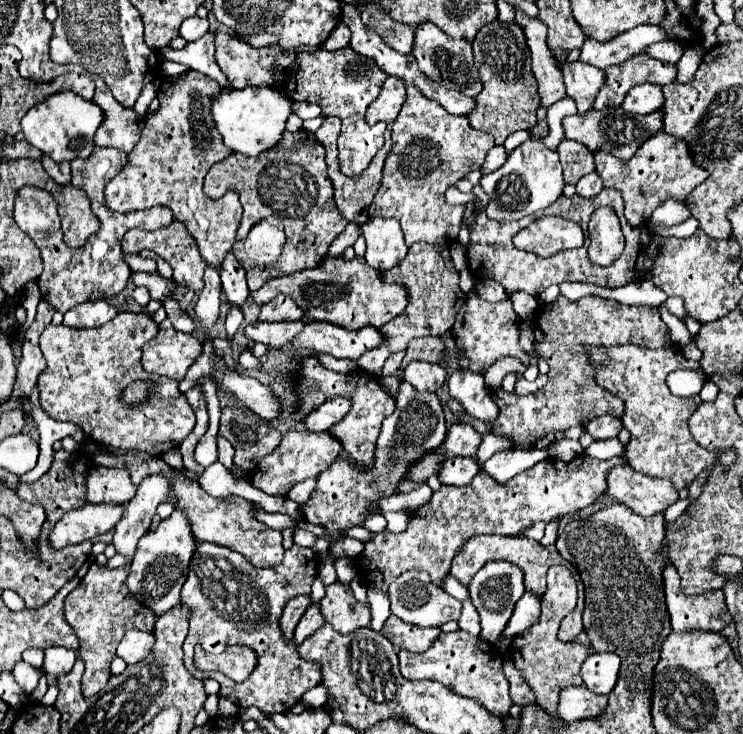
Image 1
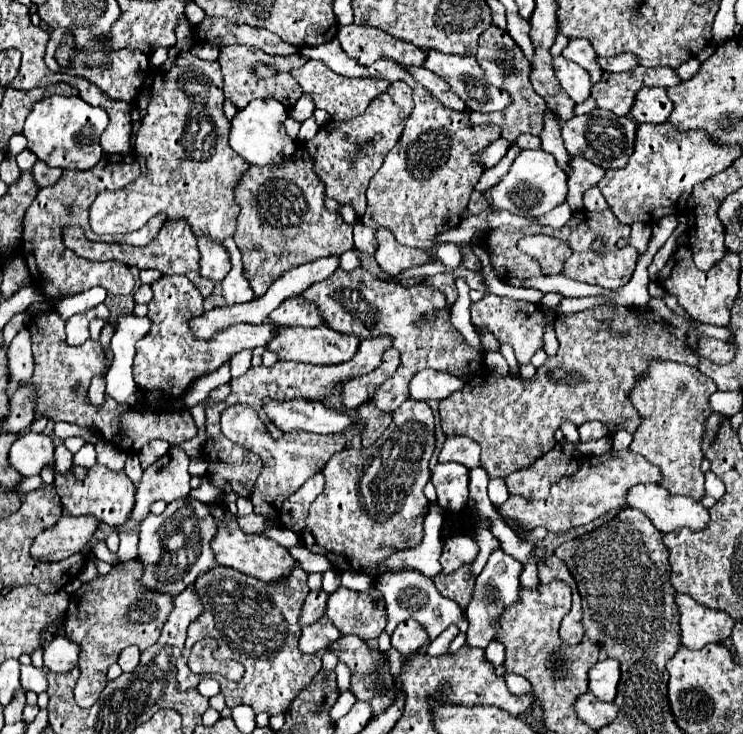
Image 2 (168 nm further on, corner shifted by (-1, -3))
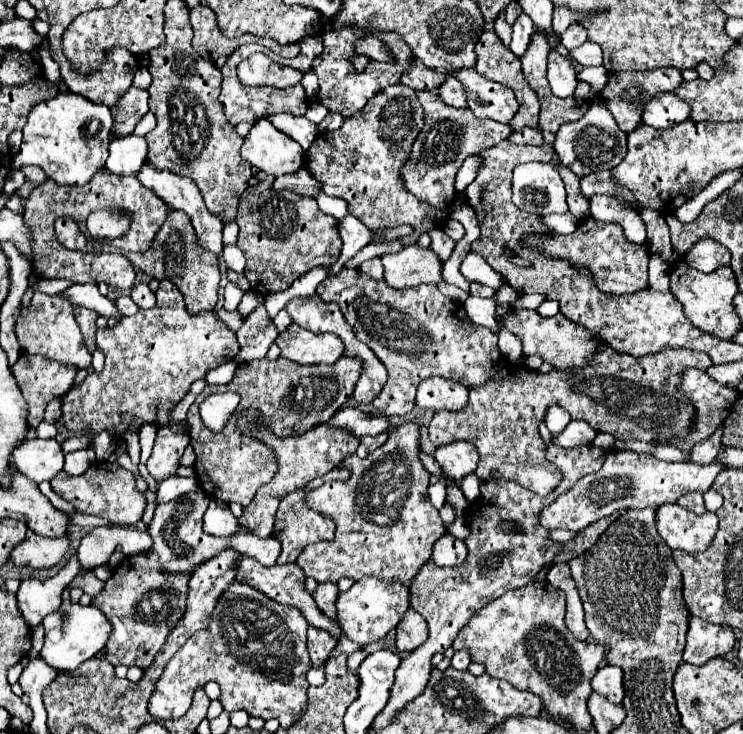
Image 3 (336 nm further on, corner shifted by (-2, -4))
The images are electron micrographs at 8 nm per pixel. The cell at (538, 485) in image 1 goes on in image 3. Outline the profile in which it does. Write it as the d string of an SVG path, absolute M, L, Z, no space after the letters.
M610 450L598 472L580 478L568 492L560 494L548 508L540 512L540 526L580 532L588 524L602 520L618 510L658 508L664 502L676 502L686 492L706 492L720 470L722 466L716 462L708 466L700 466L696 462L664 462L650 454Z

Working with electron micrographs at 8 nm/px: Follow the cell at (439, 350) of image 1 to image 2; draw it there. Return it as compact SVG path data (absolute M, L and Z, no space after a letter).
M363 267L353 269L351 273L337 269L329 279L313 283L303 293L305 299L317 303L325 323L345 335L355 335L359 339L371 339L387 335L393 341L393 347L401 353L401 363L391 379L387 379L373 397L373 405L381 411L393 413L409 399L409 381L421 369L437 369L451 373L463 381L481 375L485 369L483 353L465 343L461 333L451 325L449 305L445 295L431 285L401 287L395 283L385 283Z

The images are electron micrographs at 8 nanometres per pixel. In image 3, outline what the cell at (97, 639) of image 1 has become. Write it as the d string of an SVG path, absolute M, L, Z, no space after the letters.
M152 552L124 558L114 574L106 580L102 592L92 598L92 606L100 608L100 612L106 614L108 622L112 624L110 638L96 656L102 656L114 666L124 664L138 666L142 670L148 668L162 648L166 636L184 614L188 580L190 572L164 572L158 564L158 556Z

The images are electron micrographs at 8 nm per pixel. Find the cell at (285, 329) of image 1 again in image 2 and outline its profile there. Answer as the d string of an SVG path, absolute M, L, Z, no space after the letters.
M173 275L173 277L161 277L151 287L155 291L147 313L151 329L141 341L137 341L137 355L133 367L137 379L135 383L145 393L159 391L163 393L163 399L179 399L189 389L193 379L219 369L235 353L243 349L255 349L273 339L271 323L261 323L261 325L241 323L215 333L209 341L197 339L189 327L189 321L193 317L203 315L203 297L195 289L195 285L185 275Z

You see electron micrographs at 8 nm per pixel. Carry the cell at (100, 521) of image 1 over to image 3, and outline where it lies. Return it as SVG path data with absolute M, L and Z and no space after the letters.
M28 532L26 540L10 552L10 560L16 566L50 568L64 558L68 548L70 548L70 534L60 538L44 538L34 532Z

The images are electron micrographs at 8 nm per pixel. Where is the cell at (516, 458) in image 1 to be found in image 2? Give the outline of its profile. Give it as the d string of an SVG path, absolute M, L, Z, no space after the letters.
M491 479L489 481L489 499L495 507L503 505L507 501L509 493L507 493L507 487L505 487L505 481L503 479Z

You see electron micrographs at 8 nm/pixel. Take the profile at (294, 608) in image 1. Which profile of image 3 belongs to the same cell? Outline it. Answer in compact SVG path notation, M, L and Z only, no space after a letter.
M324 582L324 584L318 584L318 588L314 590L314 600L316 600L316 606L320 608L320 612L334 620L336 618L336 608L334 608L334 602L336 602L336 596L338 596L338 586L334 582Z

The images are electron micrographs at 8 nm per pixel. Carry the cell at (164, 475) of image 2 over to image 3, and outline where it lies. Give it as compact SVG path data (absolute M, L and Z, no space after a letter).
M164 426L158 430L152 456L148 460L148 472L156 482L176 476L184 448L190 442L188 426Z

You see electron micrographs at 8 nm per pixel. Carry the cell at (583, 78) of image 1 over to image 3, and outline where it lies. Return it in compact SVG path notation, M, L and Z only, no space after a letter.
M554 50L548 56L548 82L554 96L558 98L572 96L578 86L578 76L574 66Z

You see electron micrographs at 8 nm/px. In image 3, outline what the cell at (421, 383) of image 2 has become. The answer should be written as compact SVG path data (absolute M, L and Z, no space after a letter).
M426 378L416 390L416 406L424 410L460 410L468 402L468 388L446 378Z

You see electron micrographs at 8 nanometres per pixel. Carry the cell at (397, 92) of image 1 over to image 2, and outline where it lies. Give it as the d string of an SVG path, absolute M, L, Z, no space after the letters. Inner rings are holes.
M397 81L391 83L387 91L377 95L361 117L349 121L327 121L325 125L321 125L319 133L305 143L305 149L313 161L313 171L325 183L325 193L333 197L337 203L353 205L357 215L361 217L367 205L365 201L367 185L371 177L377 173L377 169L383 165L385 155L399 141L411 111L413 111L411 87L403 81ZM375 135L381 135L381 139L375 141L373 139Z

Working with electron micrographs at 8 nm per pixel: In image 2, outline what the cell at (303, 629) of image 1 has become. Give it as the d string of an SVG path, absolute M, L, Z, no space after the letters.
M323 615L317 623L303 627L299 645L303 653L319 653L327 649L331 643L335 643L341 637L337 627L329 621L327 615Z

